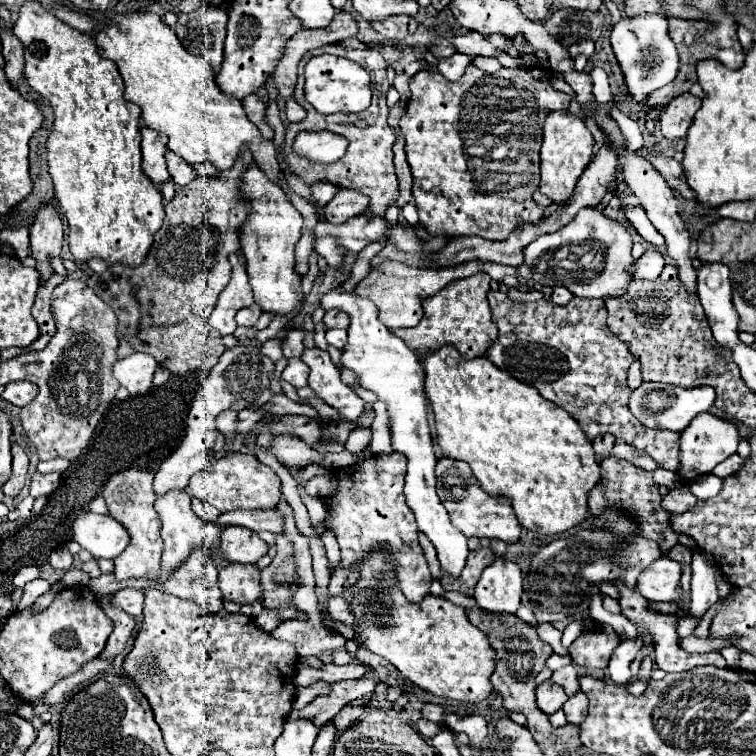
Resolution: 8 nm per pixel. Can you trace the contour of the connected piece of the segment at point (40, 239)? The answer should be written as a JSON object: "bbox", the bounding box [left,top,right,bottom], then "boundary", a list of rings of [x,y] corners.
{"bbox":[30,204,64,282],"boundary":[[[42,204],[30,228],[30,250],[38,262],[36,270],[40,270],[42,282],[48,280],[52,274],[48,256],[60,256],[62,244],[64,244],[64,226],[60,218],[60,208],[54,204]]]}

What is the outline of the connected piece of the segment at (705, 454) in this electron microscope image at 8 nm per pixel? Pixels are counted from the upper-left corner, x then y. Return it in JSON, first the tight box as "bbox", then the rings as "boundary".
{"bbox":[676,414,740,484],"boundary":[[[698,414],[688,428],[680,434],[680,466],[676,474],[680,476],[682,484],[690,484],[694,478],[710,474],[716,464],[724,462],[728,456],[732,456],[738,448],[740,436],[732,422],[726,422],[722,418],[716,418],[712,414]]]}

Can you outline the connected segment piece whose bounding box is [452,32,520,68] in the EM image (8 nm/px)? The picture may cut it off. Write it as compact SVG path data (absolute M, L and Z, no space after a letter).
M468 32L468 34L462 34L462 36L454 36L452 38L452 46L456 48L456 52L460 54L466 54L466 56L492 56L496 60L500 60L502 66L506 68L518 68L518 60L496 50L484 34L478 34L478 32Z

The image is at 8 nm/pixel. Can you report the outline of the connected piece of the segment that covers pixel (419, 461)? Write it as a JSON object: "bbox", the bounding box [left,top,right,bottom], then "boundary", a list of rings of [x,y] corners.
{"bbox":[322,288,468,578],"boundary":[[[332,288],[322,296],[322,304],[342,304],[342,312],[350,316],[348,346],[342,352],[342,364],[344,368],[356,374],[358,384],[362,388],[376,392],[378,398],[388,404],[388,416],[392,424],[392,430],[390,430],[392,448],[396,452],[402,452],[408,458],[408,474],[406,474],[406,486],[404,486],[408,506],[416,514],[418,528],[434,544],[442,572],[446,572],[452,578],[458,578],[466,564],[468,544],[466,544],[466,536],[462,536],[462,532],[458,532],[450,524],[448,512],[436,494],[436,476],[434,476],[436,456],[432,450],[432,436],[426,420],[424,366],[418,360],[418,356],[400,338],[394,338],[390,330],[384,328],[384,324],[378,320],[378,308],[370,300],[360,298],[352,292],[340,292]]]}

